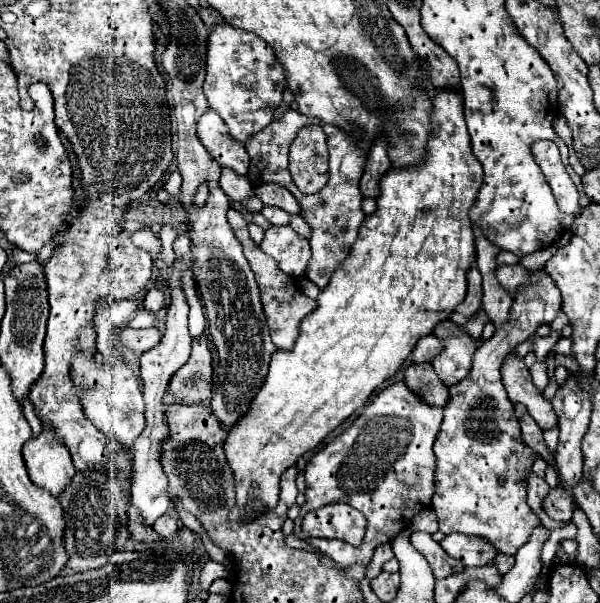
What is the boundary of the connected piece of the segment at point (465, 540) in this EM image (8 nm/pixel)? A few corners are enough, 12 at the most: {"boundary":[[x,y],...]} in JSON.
{"boundary":[[451,533],[441,547],[465,567],[489,565],[497,549],[475,535]]}

